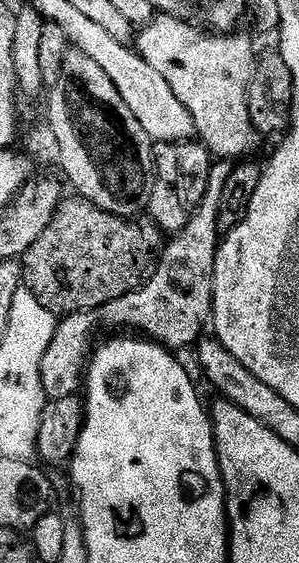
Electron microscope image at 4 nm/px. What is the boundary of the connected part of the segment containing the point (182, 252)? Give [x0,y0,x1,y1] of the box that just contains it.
[40,218,220,400]

